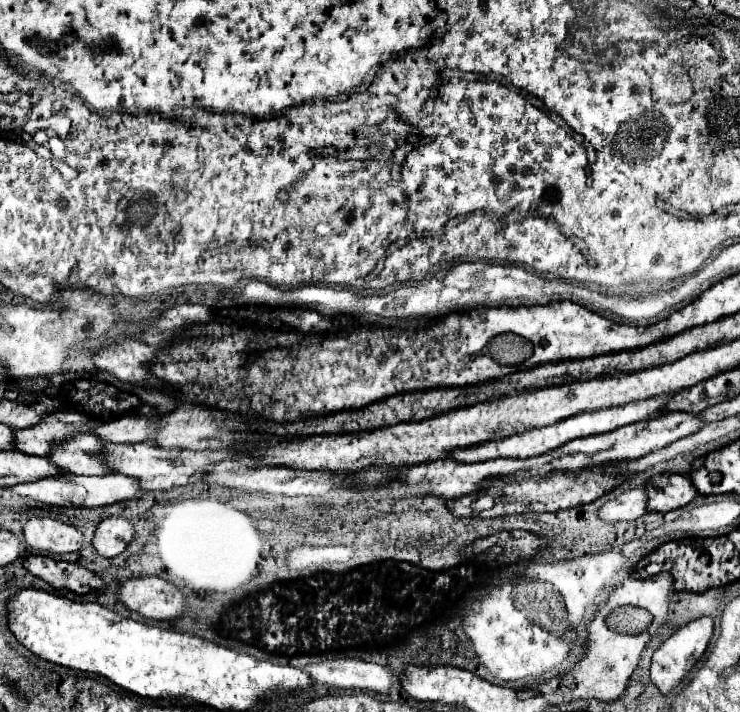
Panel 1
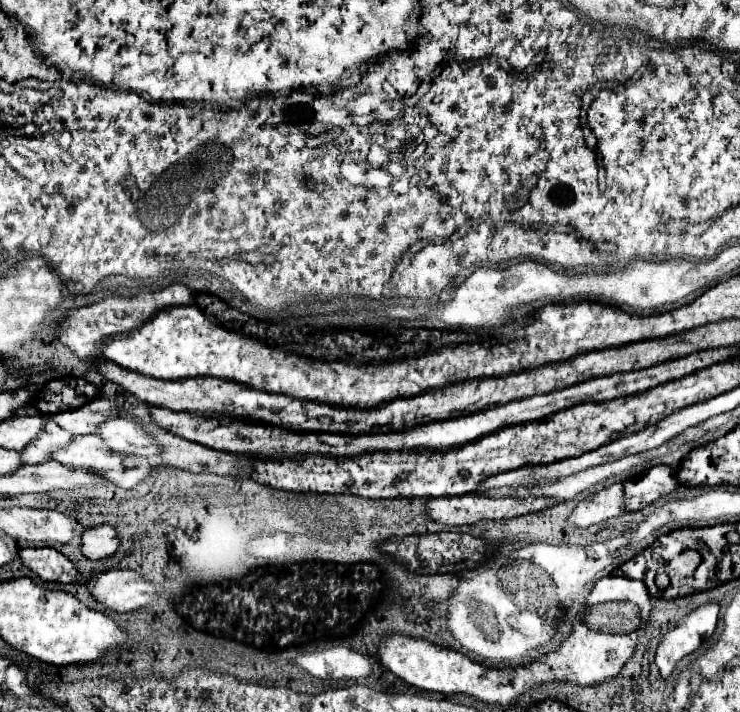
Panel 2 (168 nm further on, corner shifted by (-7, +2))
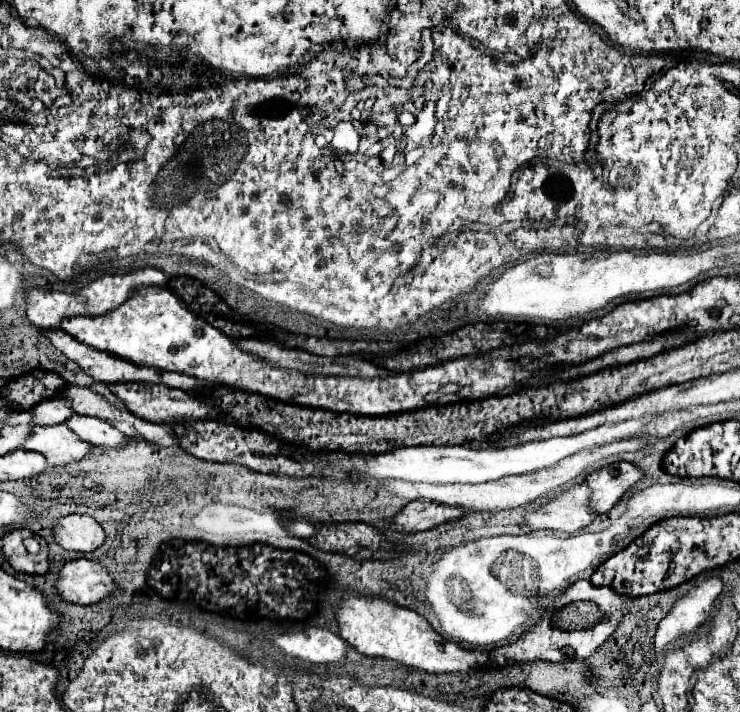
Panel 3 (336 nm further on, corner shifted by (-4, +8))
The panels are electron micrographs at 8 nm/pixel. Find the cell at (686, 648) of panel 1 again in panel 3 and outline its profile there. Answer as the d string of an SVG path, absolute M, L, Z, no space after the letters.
M712 577L694 587L682 599L678 599L672 611L658 625L658 631L654 635L656 653L660 653L674 639L698 631L700 625L710 617L712 605L720 595L720 591L722 591L722 581Z

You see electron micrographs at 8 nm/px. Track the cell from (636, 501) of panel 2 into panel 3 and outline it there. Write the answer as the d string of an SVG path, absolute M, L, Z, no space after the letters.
M612 463L586 477L592 489L592 509L596 513L608 513L638 481L644 473L630 463Z

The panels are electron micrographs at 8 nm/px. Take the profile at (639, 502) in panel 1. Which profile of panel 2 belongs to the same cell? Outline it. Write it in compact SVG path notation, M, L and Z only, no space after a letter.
M613 483L593 495L589 495L587 499L583 499L573 513L569 515L569 523L575 527L591 527L597 525L605 519L617 517L625 513L623 509L623 487L621 483Z

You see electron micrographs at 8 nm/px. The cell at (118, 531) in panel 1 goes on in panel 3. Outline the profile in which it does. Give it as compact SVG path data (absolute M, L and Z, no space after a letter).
M68 515L54 527L56 541L68 551L94 551L104 543L104 529L90 515Z

